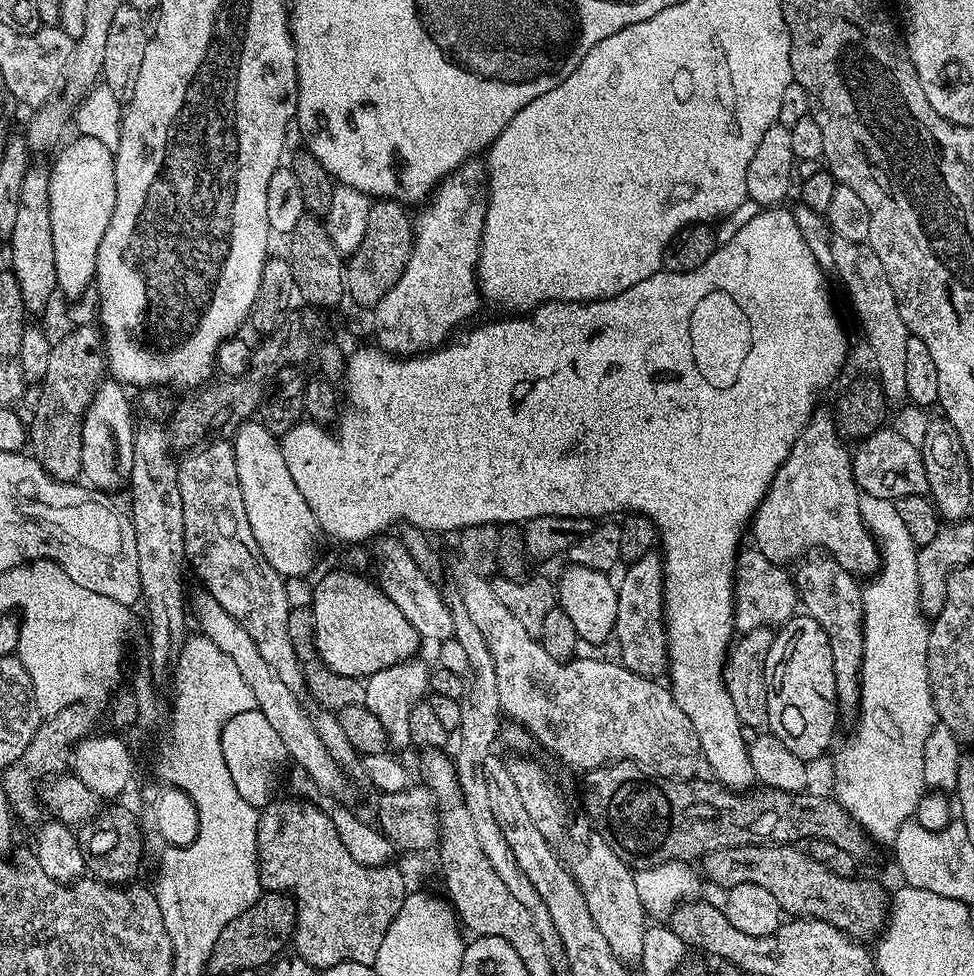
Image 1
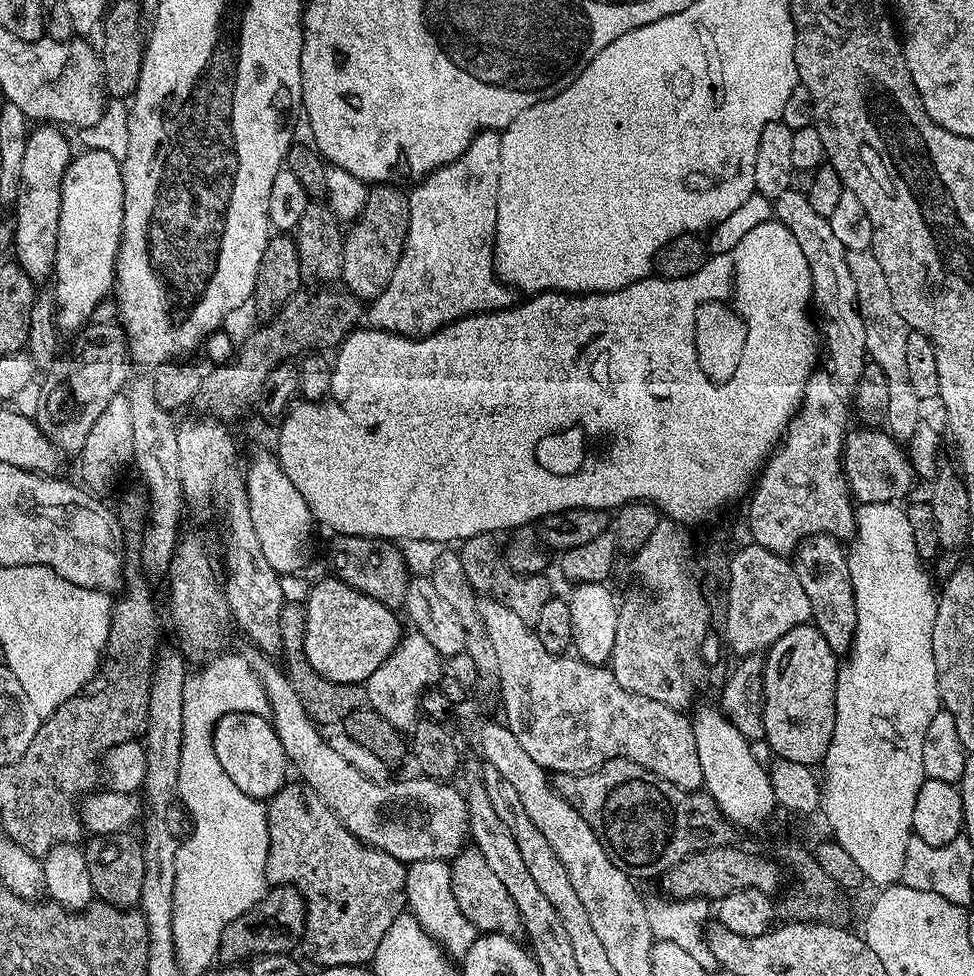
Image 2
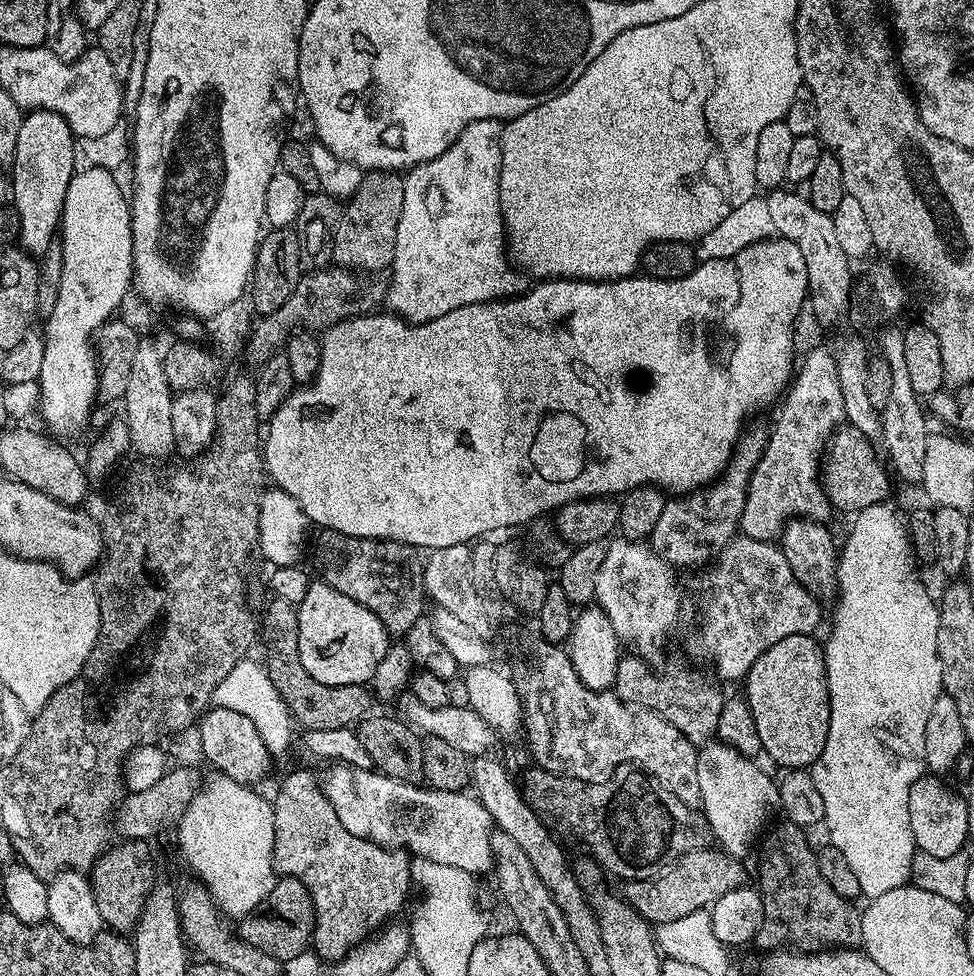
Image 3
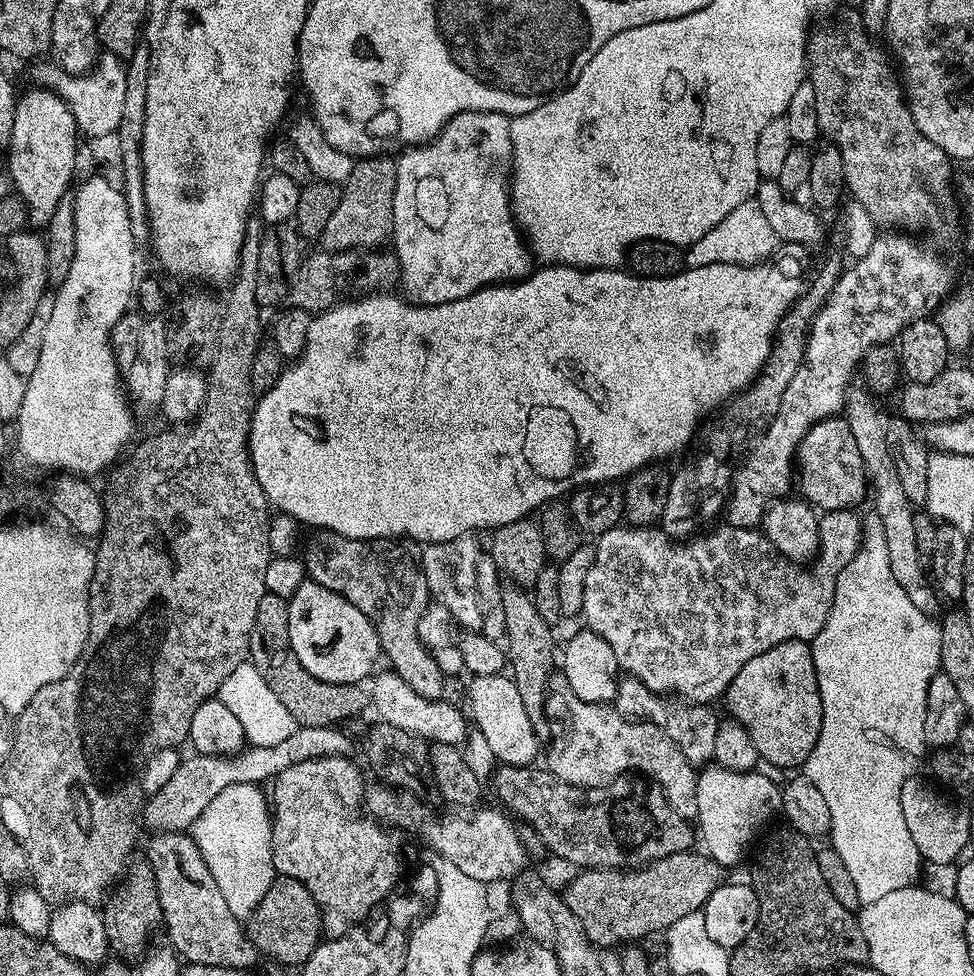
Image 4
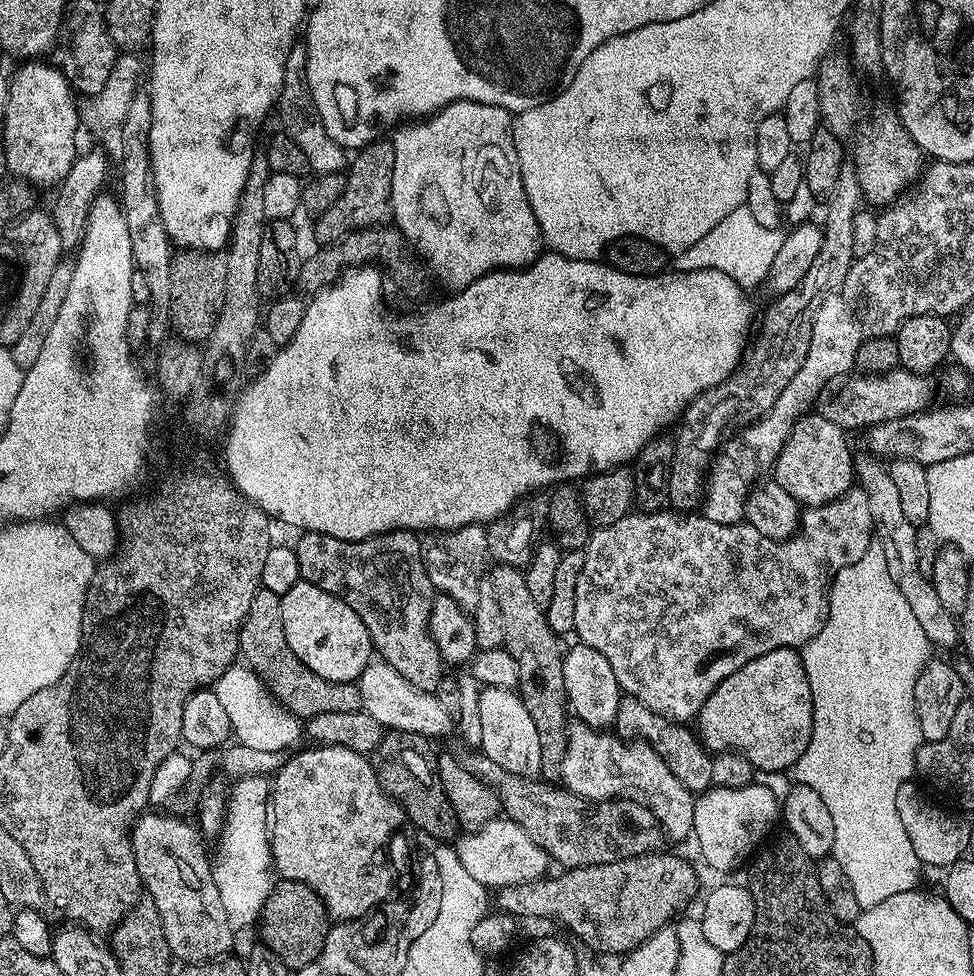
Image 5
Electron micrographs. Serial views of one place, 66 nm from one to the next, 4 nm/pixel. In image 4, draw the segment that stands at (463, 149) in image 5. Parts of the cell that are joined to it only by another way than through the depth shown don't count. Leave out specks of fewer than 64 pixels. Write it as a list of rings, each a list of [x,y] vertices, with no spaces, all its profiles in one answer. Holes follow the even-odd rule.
[[[463,112],[449,120],[447,126],[436,137],[426,144],[417,144],[399,153],[396,160],[396,189],[394,190],[394,218],[392,219],[391,243],[400,263],[400,284],[404,288],[403,295],[417,306],[441,304],[442,302],[458,302],[458,298],[466,298],[478,290],[488,288],[492,284],[506,284],[524,280],[534,271],[534,257],[512,215],[512,197],[510,195],[510,177],[512,175],[512,143],[510,142],[509,117],[497,112]]]

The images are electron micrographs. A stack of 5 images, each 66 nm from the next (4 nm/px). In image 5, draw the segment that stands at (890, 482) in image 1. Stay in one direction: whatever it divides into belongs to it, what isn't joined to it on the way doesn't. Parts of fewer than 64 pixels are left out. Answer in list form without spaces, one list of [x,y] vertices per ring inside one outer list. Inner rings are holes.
[[[819,414],[801,416],[790,430],[786,442],[780,448],[780,453],[774,465],[774,479],[790,498],[794,498],[801,506],[813,508],[819,504],[825,504],[836,500],[849,491],[854,484],[854,464],[852,468],[852,452],[848,449],[849,433],[838,427],[834,422]]]

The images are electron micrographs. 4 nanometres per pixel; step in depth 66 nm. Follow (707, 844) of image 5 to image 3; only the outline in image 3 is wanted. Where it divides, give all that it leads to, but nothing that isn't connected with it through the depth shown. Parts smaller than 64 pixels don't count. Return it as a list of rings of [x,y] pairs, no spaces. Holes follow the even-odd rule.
[[[709,742],[699,749],[698,790],[700,791],[699,807],[710,822],[715,843],[723,851],[737,858],[747,857],[748,847],[752,843],[755,845],[761,839],[762,833],[769,827],[768,819],[780,808],[780,790],[777,781],[775,779],[772,781],[756,762],[734,751],[723,742]]]

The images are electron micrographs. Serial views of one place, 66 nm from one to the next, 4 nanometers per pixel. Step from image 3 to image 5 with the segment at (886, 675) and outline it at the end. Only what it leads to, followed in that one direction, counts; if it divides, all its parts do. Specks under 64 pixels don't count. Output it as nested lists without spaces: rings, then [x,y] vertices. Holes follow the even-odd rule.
[[[878,542],[869,543],[866,554],[862,554],[862,558],[858,558],[858,562],[846,566],[838,575],[832,577],[827,594],[828,602],[822,630],[814,638],[810,638],[808,644],[799,649],[802,666],[806,672],[806,682],[809,683],[810,688],[814,726],[810,734],[810,742],[806,746],[806,750],[802,750],[802,758],[798,758],[796,763],[794,780],[795,783],[810,786],[810,790],[815,790],[821,796],[822,802],[826,802],[826,810],[830,810],[830,818],[834,818],[832,856],[838,862],[838,866],[842,866],[846,878],[850,878],[850,886],[854,886],[854,895],[858,898],[858,906],[863,910],[870,906],[878,906],[878,902],[886,902],[886,898],[890,898],[894,894],[913,891],[919,885],[916,883],[920,880],[922,865],[911,846],[910,837],[906,834],[901,819],[898,818],[895,798],[898,795],[898,788],[903,783],[911,781],[916,772],[916,751],[920,749],[923,734],[920,729],[920,718],[915,708],[915,683],[918,682],[919,675],[922,674],[923,668],[926,667],[930,659],[930,653],[928,653],[930,645],[926,630],[922,630],[918,618],[914,618],[914,610],[910,610],[906,598],[902,598],[902,590],[898,590],[894,578],[890,578],[890,570],[886,570],[886,554],[882,554],[882,546]]]

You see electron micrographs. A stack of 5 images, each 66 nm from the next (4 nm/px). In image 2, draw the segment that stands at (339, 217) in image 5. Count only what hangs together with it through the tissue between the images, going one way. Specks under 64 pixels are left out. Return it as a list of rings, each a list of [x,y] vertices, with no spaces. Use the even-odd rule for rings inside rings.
[[[394,184],[375,185],[369,191],[362,214],[356,220],[351,221],[349,228],[352,229],[347,229],[344,237],[340,280],[343,287],[360,297],[361,301],[371,302],[378,294],[382,294],[382,290],[386,290],[394,274],[394,266],[398,266],[398,258],[402,258],[404,239],[408,233],[408,192],[403,187]]]

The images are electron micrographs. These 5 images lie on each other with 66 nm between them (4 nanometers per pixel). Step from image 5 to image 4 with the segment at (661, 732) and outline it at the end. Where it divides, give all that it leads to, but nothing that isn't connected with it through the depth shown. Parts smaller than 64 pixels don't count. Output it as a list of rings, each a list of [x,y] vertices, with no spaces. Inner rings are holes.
[[[631,678],[621,679],[617,683],[614,707],[629,720],[656,724],[693,766],[707,765],[713,759],[714,738],[718,738],[718,716],[711,712],[711,707],[665,698],[661,693],[649,690],[642,681]]]

